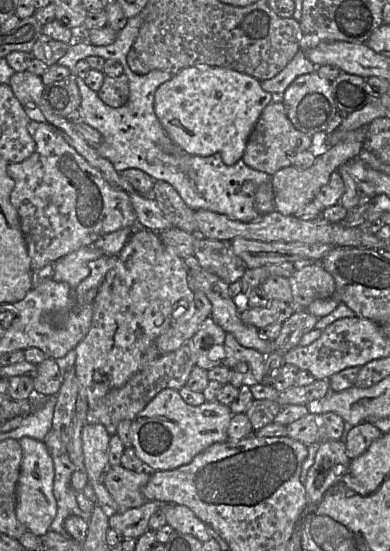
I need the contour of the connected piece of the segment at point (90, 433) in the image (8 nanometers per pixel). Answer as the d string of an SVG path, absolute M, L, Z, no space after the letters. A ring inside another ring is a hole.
M87 423L82 429L82 450L87 476L94 488L97 502L110 516L119 511L118 505L104 485L109 464L110 435L102 424Z

